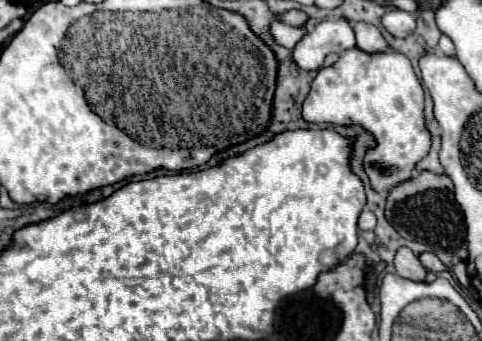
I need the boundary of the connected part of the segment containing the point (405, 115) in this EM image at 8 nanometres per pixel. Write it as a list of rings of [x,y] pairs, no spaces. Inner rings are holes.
[[[358,48],[342,52],[332,66],[318,70],[306,96],[302,118],[306,122],[362,126],[374,136],[376,146],[368,148],[362,160],[374,192],[390,190],[396,184],[410,180],[414,166],[426,158],[432,146],[424,122],[424,88],[414,74],[410,60],[400,52],[368,54]]]

